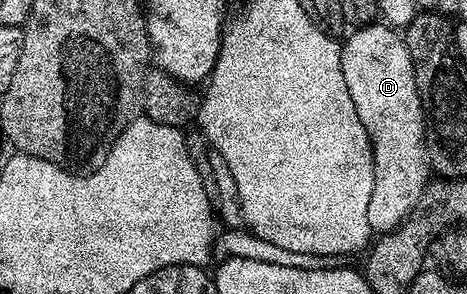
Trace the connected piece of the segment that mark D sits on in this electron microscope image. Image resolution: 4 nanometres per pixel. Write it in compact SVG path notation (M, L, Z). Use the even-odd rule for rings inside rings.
M382 22L354 29L350 35L339 49L341 74L345 74L357 118L371 139L375 181L373 198L369 198L369 226L372 233L382 234L393 231L407 218L427 188L427 125L423 123L423 103L406 39Z

